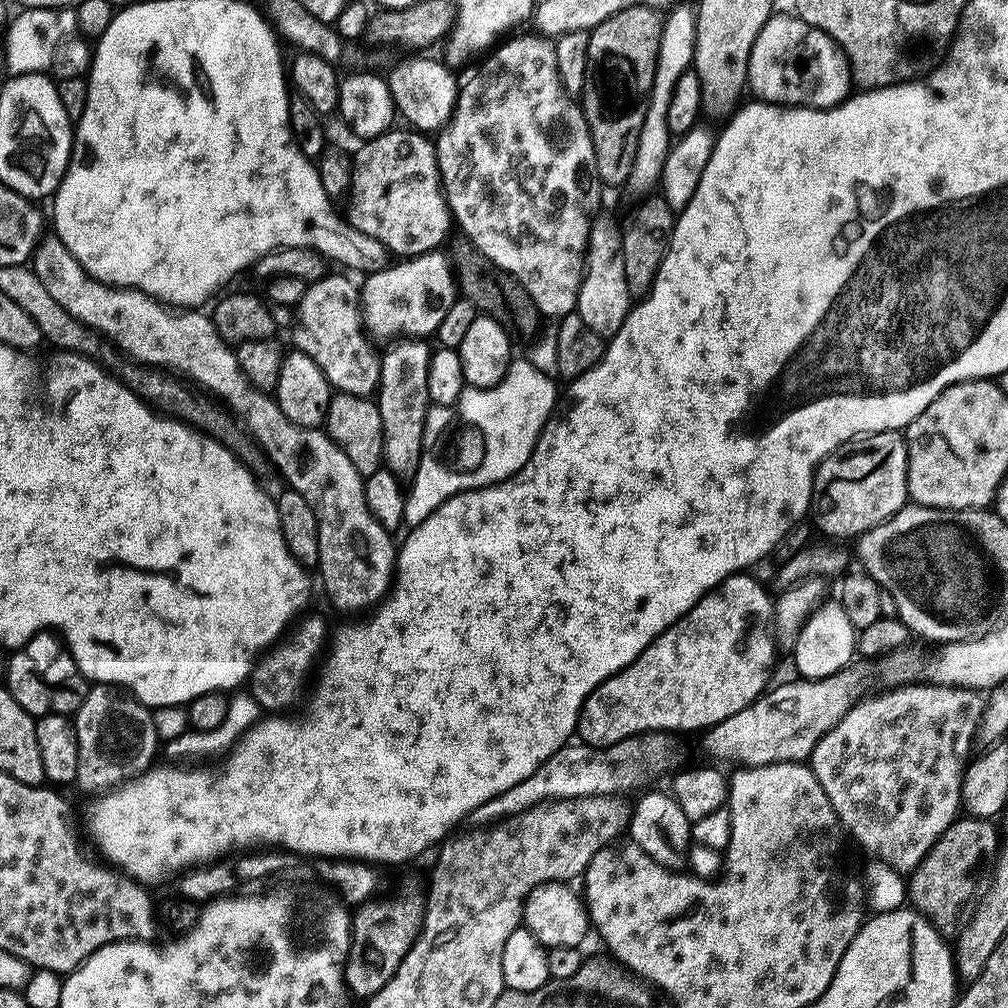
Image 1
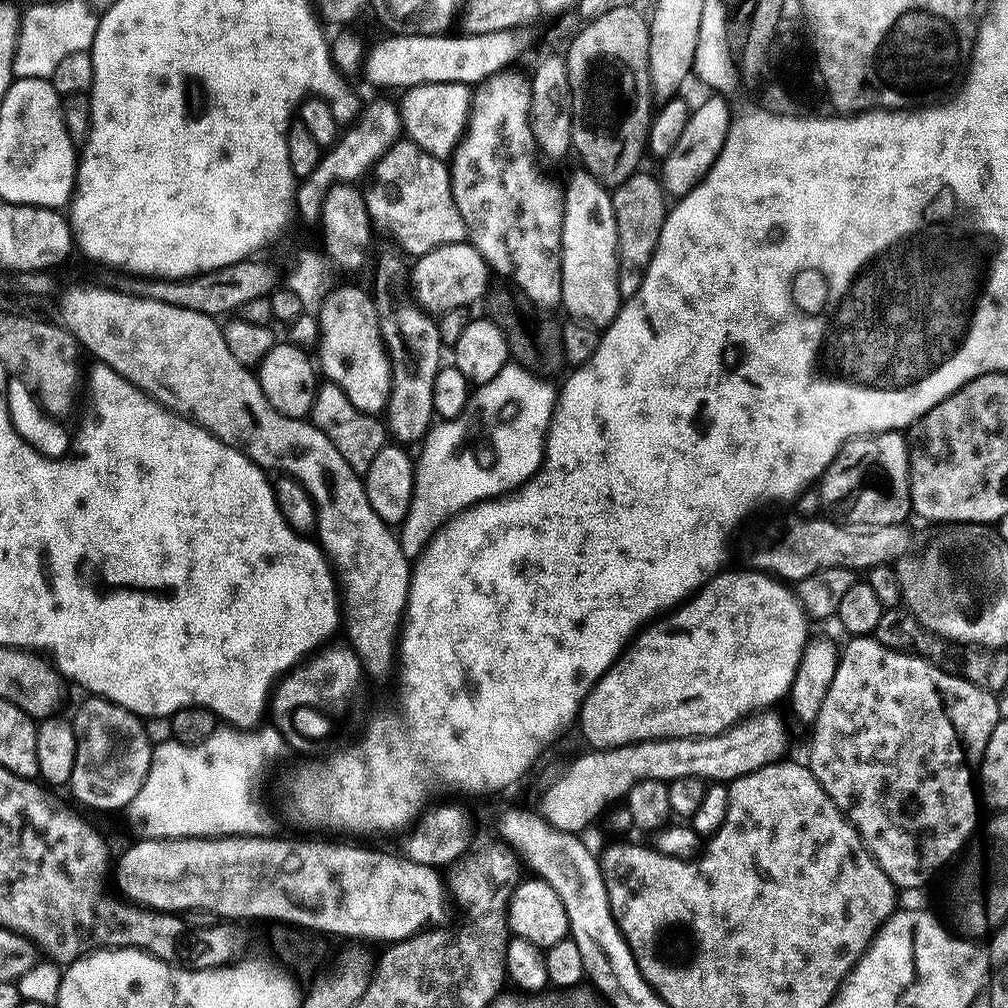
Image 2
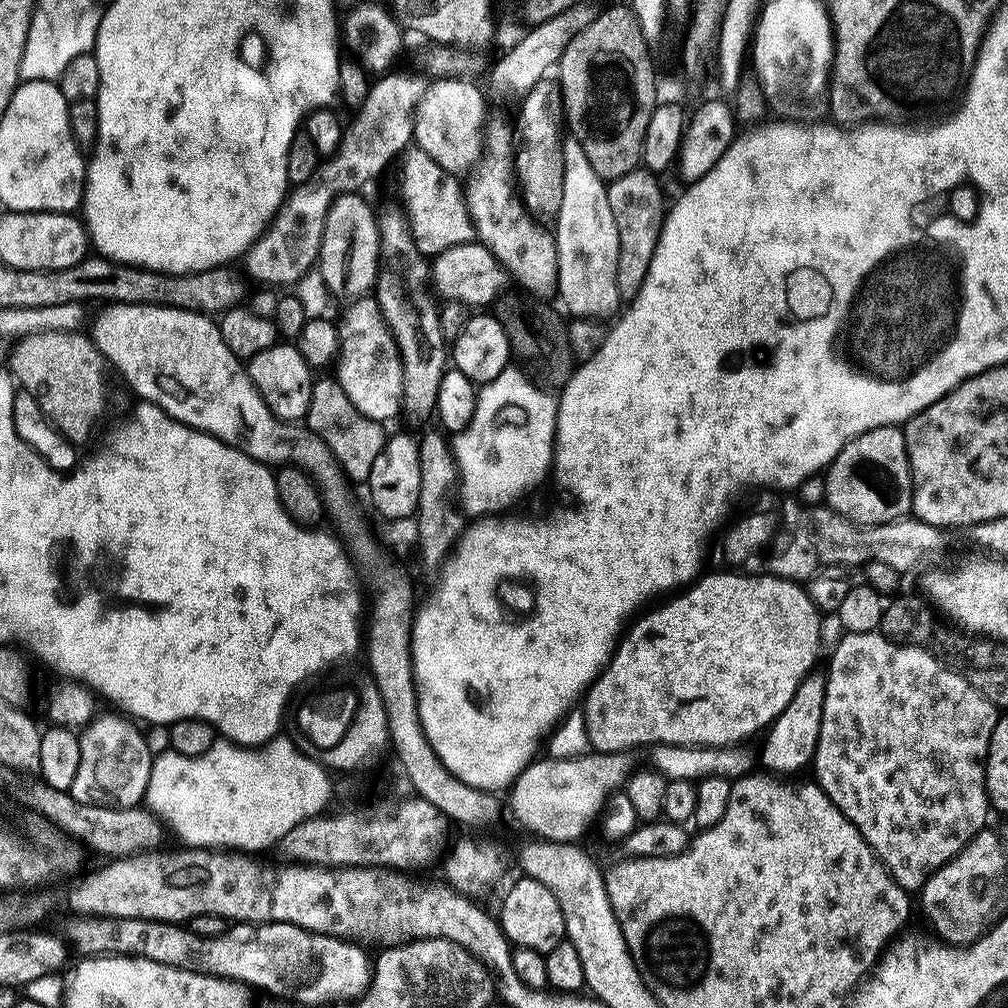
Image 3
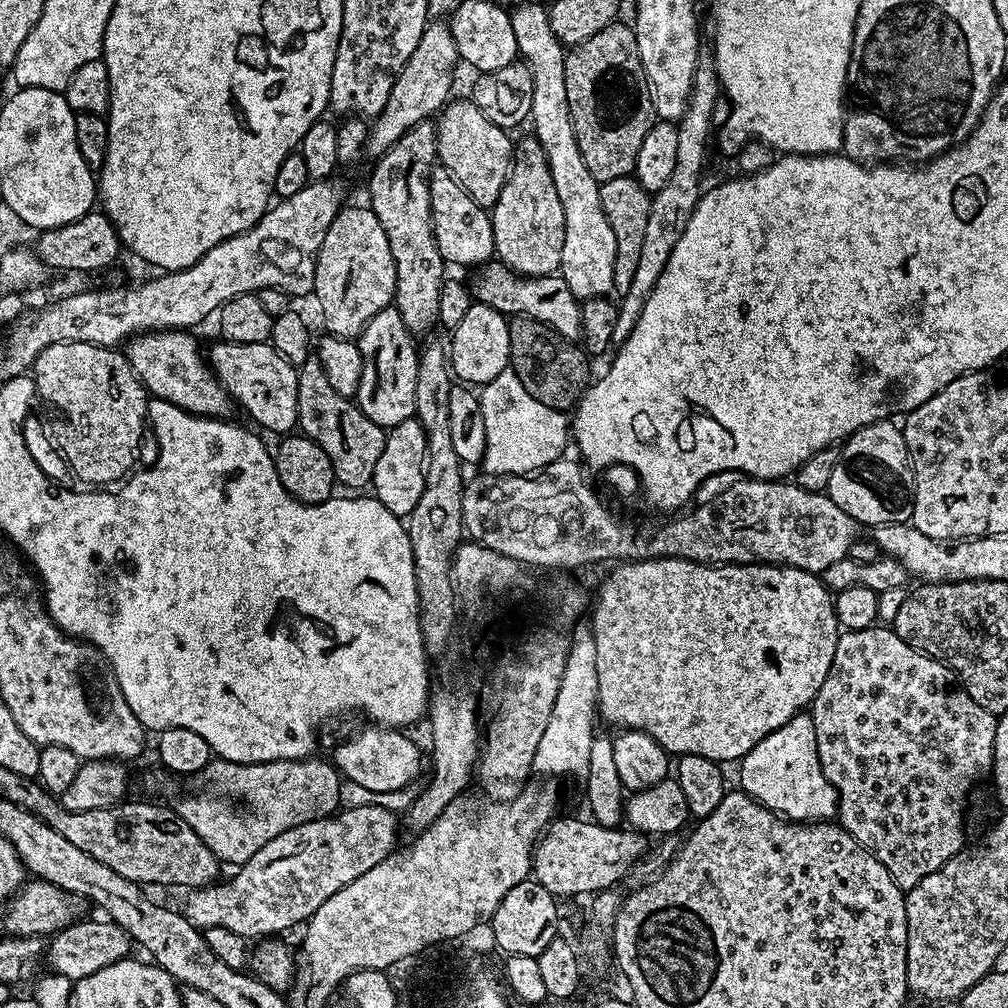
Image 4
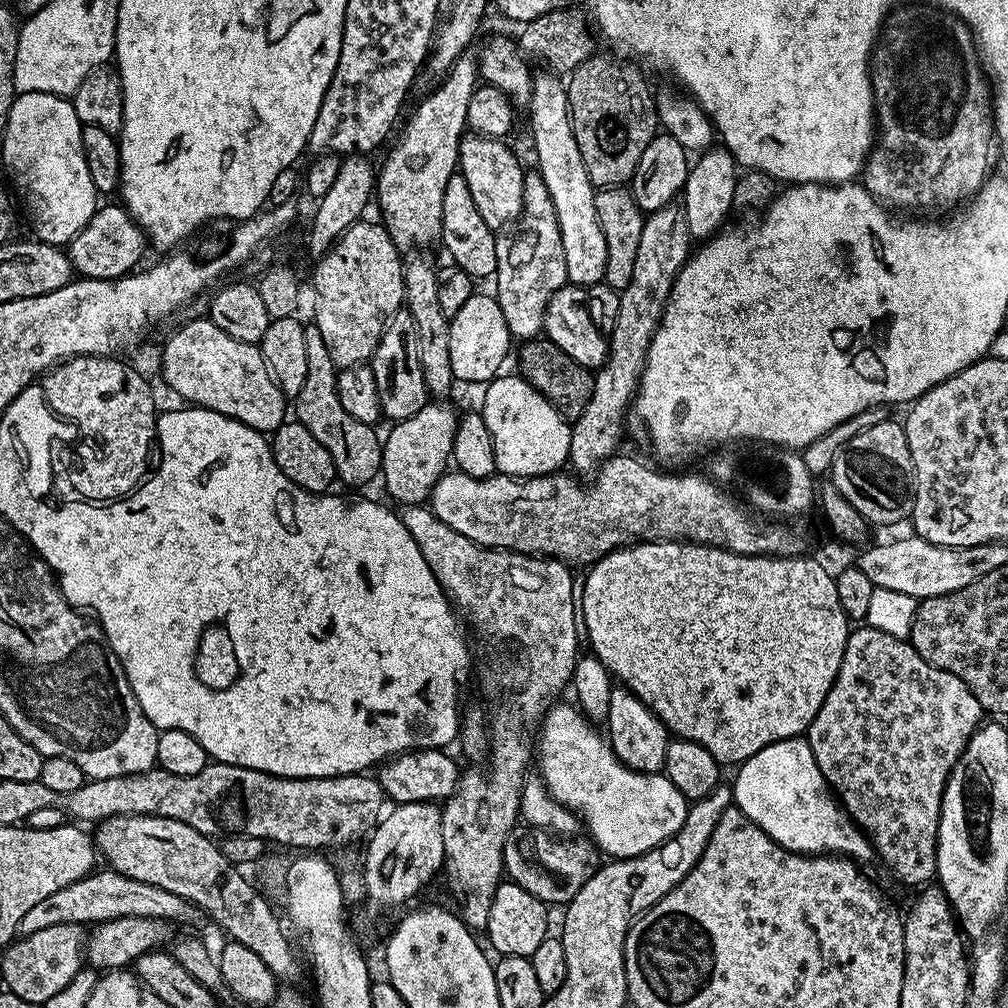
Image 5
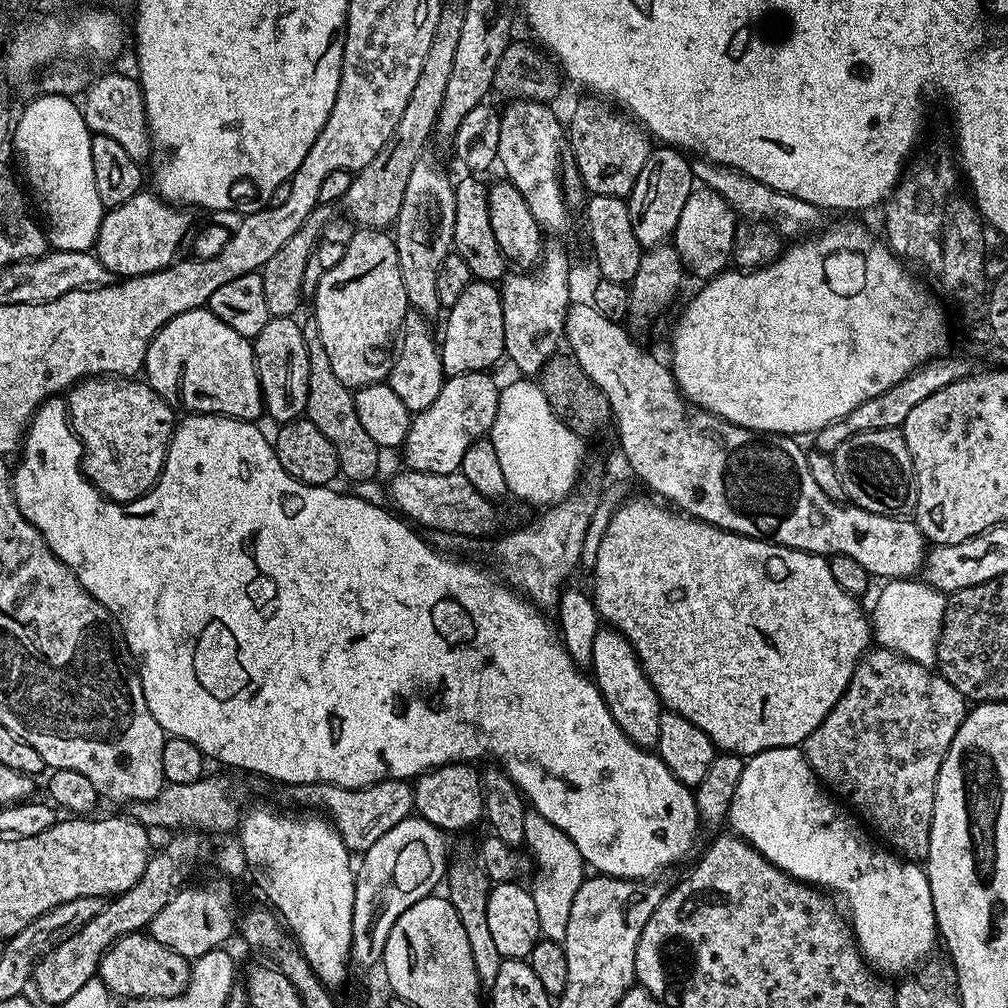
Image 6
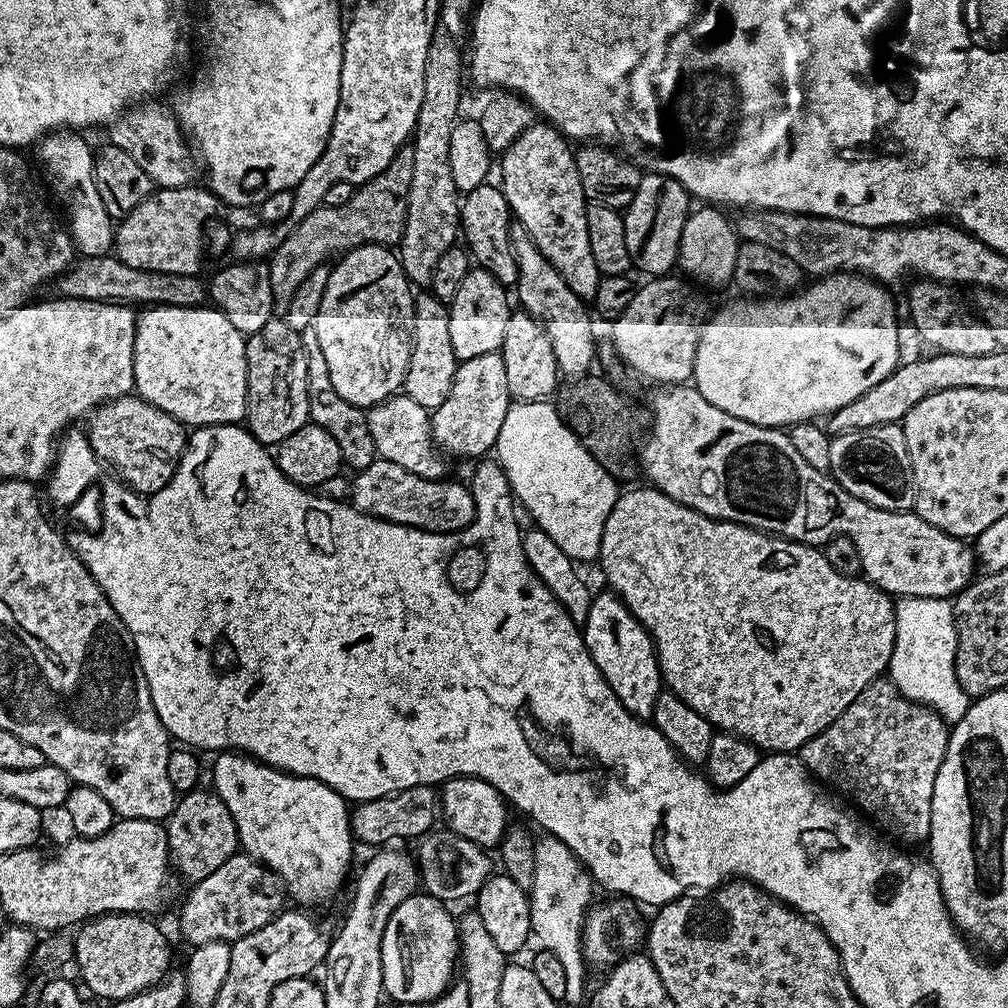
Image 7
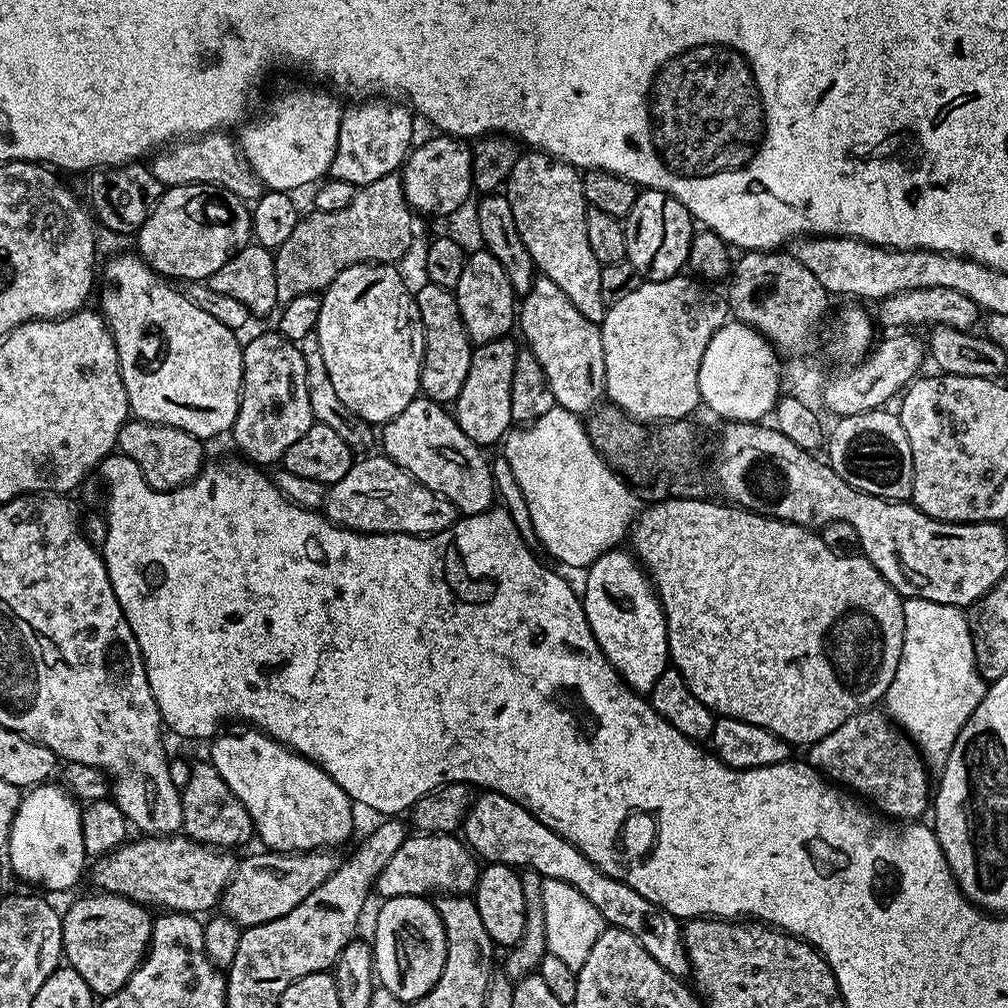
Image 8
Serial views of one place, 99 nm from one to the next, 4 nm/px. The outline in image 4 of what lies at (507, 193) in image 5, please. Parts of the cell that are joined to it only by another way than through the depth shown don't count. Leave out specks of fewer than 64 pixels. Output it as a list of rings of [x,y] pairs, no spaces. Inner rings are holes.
[[[470,98],[455,100],[449,101],[441,109],[435,125],[437,159],[441,167],[464,187],[466,194],[478,202],[480,208],[491,210],[498,202],[502,186],[508,179],[514,142],[505,129],[490,123]]]

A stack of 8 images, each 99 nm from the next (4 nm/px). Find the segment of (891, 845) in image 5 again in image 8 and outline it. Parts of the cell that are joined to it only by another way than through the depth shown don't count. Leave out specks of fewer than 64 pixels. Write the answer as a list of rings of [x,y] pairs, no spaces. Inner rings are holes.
[[[857,710],[850,718],[846,718],[846,722],[842,722],[842,726],[838,726],[838,730],[826,734],[826,738],[814,742],[807,749],[807,763],[829,781],[835,782],[837,785],[851,790],[857,797],[871,802],[885,817],[897,822],[919,821],[923,817],[920,815],[927,808],[929,811],[930,808],[930,784],[928,788],[928,772],[924,769],[925,757],[921,755],[907,735],[897,731],[893,721],[883,711],[880,711],[881,713],[864,711]]]

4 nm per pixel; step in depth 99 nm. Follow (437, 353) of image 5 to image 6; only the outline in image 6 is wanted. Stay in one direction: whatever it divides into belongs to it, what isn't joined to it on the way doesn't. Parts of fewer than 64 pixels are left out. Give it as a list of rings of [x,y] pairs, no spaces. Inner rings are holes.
[[[425,154],[418,162],[414,162],[414,170],[410,170],[410,182],[406,182],[406,194],[402,194],[402,210],[398,210],[394,225],[398,266],[402,270],[402,286],[406,286],[408,306],[411,311],[421,312],[425,318],[441,315],[442,309],[438,302],[438,266],[442,266],[442,258],[446,258],[454,248],[454,180],[430,156]]]

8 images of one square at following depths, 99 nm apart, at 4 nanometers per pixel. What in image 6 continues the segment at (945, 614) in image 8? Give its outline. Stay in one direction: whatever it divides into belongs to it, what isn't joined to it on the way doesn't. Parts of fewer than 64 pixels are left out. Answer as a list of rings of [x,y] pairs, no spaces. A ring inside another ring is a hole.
[[[916,578],[889,580],[883,586],[885,588],[877,594],[872,612],[870,608],[870,627],[875,643],[915,664],[935,665],[948,596],[919,579],[916,581]]]

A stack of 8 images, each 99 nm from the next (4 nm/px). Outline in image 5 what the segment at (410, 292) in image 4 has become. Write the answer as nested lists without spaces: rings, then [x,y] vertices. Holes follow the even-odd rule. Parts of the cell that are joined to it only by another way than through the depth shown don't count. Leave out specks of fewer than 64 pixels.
[[[471,54],[458,57],[437,83],[441,84],[417,106],[400,141],[393,146],[384,165],[379,165],[374,200],[380,203],[379,219],[401,250],[420,250],[441,239],[446,186],[458,172],[459,146],[468,128],[470,98],[481,80],[477,57]]]

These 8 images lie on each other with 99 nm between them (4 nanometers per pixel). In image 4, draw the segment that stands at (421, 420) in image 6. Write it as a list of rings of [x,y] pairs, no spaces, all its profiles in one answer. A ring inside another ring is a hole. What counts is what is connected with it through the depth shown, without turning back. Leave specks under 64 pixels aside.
[[[413,418],[387,429],[378,466],[374,466],[370,492],[378,502],[382,502],[382,506],[386,506],[386,510],[390,510],[390,514],[407,518],[411,516],[414,506],[418,506],[418,498],[422,498],[424,489],[427,455],[426,434],[419,420]]]

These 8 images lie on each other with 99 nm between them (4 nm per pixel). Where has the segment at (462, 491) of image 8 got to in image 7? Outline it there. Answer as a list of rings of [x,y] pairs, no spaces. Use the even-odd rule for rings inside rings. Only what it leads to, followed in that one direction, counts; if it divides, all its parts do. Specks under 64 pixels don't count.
[[[397,394],[367,409],[367,414],[370,438],[374,438],[379,459],[394,462],[394,466],[402,466],[402,470],[410,470],[410,474],[418,474],[427,480],[439,480],[445,475],[445,457],[438,451],[436,442],[432,439],[429,409],[418,406],[414,398]]]

